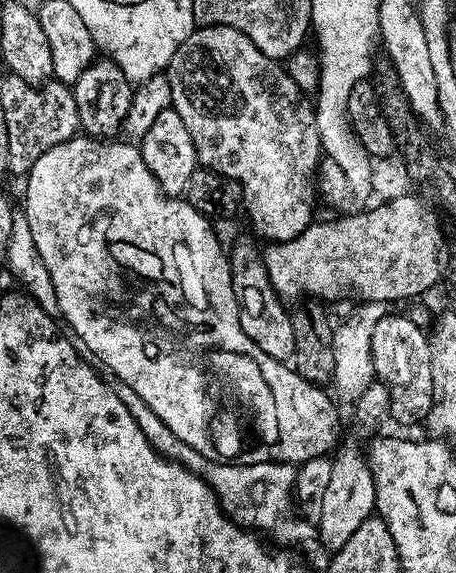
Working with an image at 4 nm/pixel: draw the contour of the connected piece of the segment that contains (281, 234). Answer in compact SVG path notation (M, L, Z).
M209 24L191 33L190 40L175 53L175 59L165 69L167 81L171 84L171 107L177 114L181 114L181 122L185 122L185 127L189 130L189 138L193 138L196 161L204 168L239 182L243 187L242 207L245 212L247 208L247 216L251 219L252 226L267 242L295 240L313 223L314 216L311 215L315 212L315 200L317 201L317 173L321 159L319 131L312 101L299 89L297 82L293 82L290 71L283 67L282 63L270 60L265 54L261 54L261 50L257 50L257 46L253 46L253 42L245 34L241 34L241 30L224 24Z

